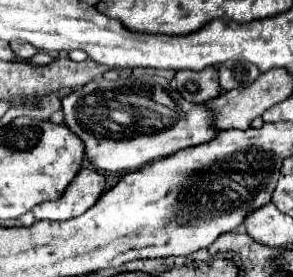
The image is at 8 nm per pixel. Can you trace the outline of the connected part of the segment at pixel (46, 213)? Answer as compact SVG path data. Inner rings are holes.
M80 169L64 195L56 201L38 203L32 213L36 219L58 219L66 221L88 211L104 191L104 175L94 169Z

